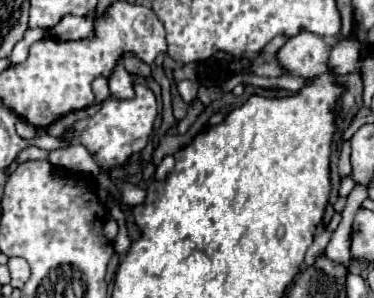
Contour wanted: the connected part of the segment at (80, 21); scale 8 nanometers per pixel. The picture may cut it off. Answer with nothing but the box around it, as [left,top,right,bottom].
[50,16,94,40]

